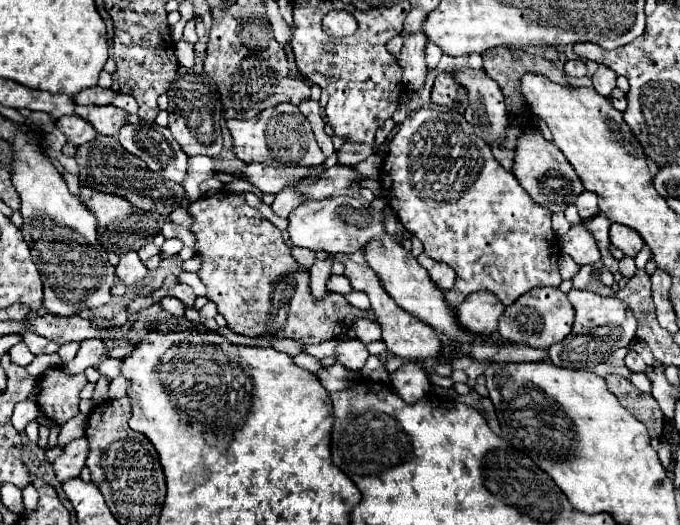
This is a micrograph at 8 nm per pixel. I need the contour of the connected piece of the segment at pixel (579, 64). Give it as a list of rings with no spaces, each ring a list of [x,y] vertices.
[[[572,59],[572,61],[566,61],[564,71],[566,71],[568,75],[572,75],[572,77],[584,77],[584,75],[588,73],[586,63],[584,63],[582,59]]]

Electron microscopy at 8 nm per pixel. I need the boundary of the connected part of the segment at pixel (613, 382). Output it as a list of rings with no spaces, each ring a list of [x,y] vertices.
[[[620,375],[606,377],[608,389],[618,397],[620,405],[628,409],[638,421],[642,421],[650,433],[650,437],[660,437],[664,431],[664,415],[656,403],[656,399],[648,393],[638,391],[628,379]]]

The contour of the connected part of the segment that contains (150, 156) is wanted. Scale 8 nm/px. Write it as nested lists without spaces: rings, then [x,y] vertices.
[[[140,121],[136,125],[122,127],[118,141],[128,153],[144,159],[152,171],[162,173],[162,177],[176,183],[186,181],[188,155],[184,155],[182,147],[176,143],[168,127]]]

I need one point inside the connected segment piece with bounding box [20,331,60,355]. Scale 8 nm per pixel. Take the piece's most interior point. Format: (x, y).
(38, 345)

